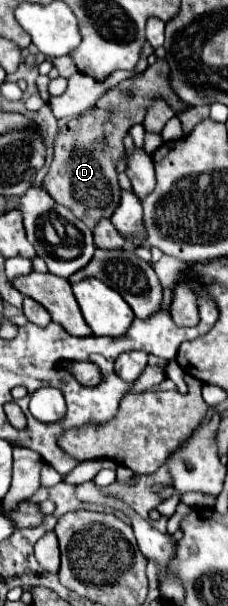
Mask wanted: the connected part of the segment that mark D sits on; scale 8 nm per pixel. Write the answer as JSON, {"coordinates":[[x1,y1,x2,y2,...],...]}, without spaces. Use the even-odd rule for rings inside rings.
{"coordinates":[[157,60,143,74,123,80,117,88,107,90,97,102,93,112,85,112,73,120,69,120,55,138,55,154,45,176,43,186,55,198,55,202,67,206,79,220,87,224,89,230,103,218,111,218,115,208,121,202,121,188,117,180,117,162,125,158,123,136,133,124,143,122,149,104,157,98,163,98,177,114,185,112,189,106,179,102,179,96,171,90,169,82,169,66,165,68,165,60],[167,72,167,78,165,78],[99,138,107,138,105,148,95,148,93,142]]}

